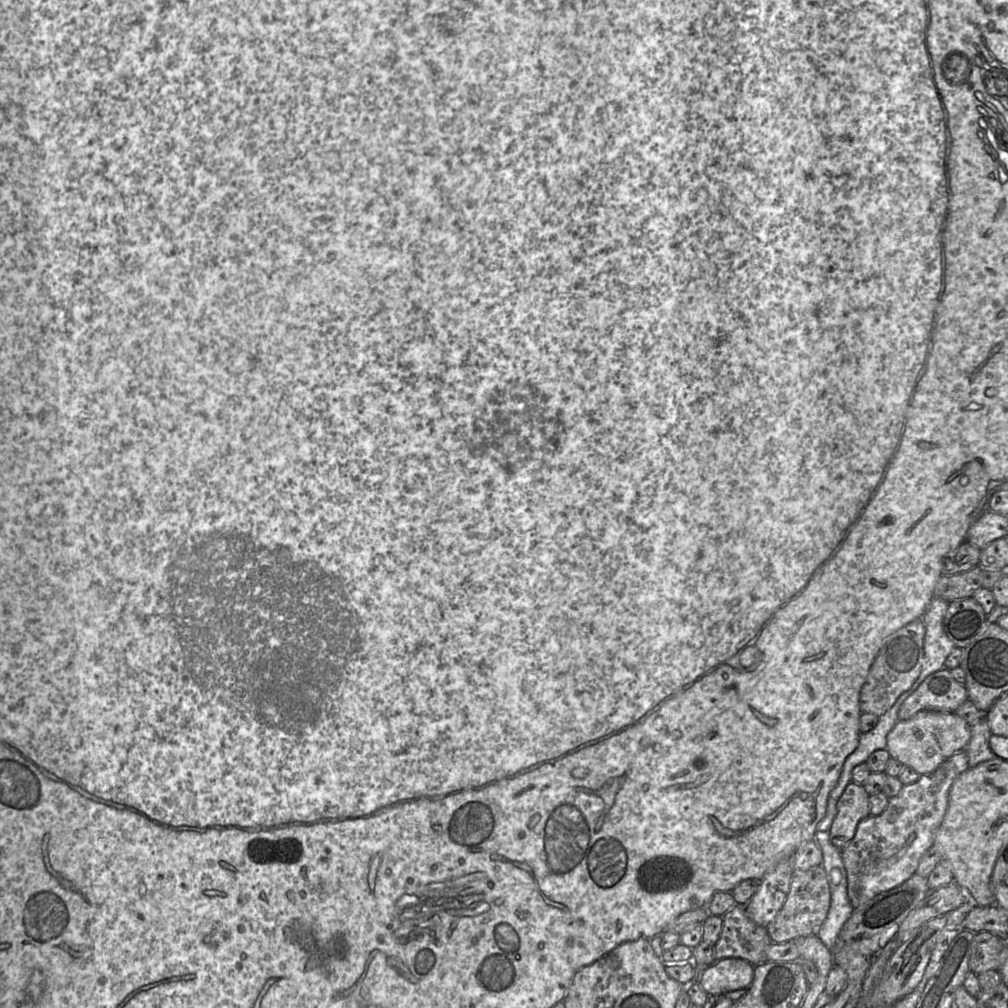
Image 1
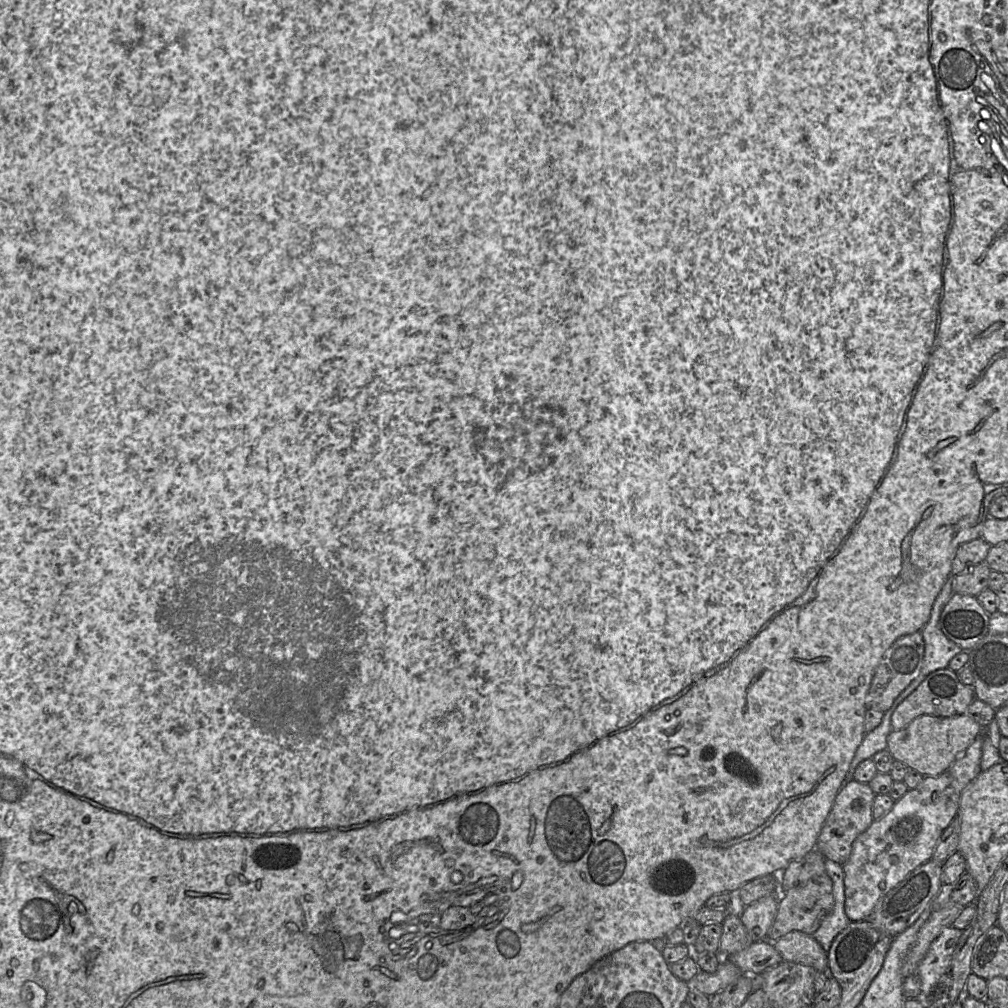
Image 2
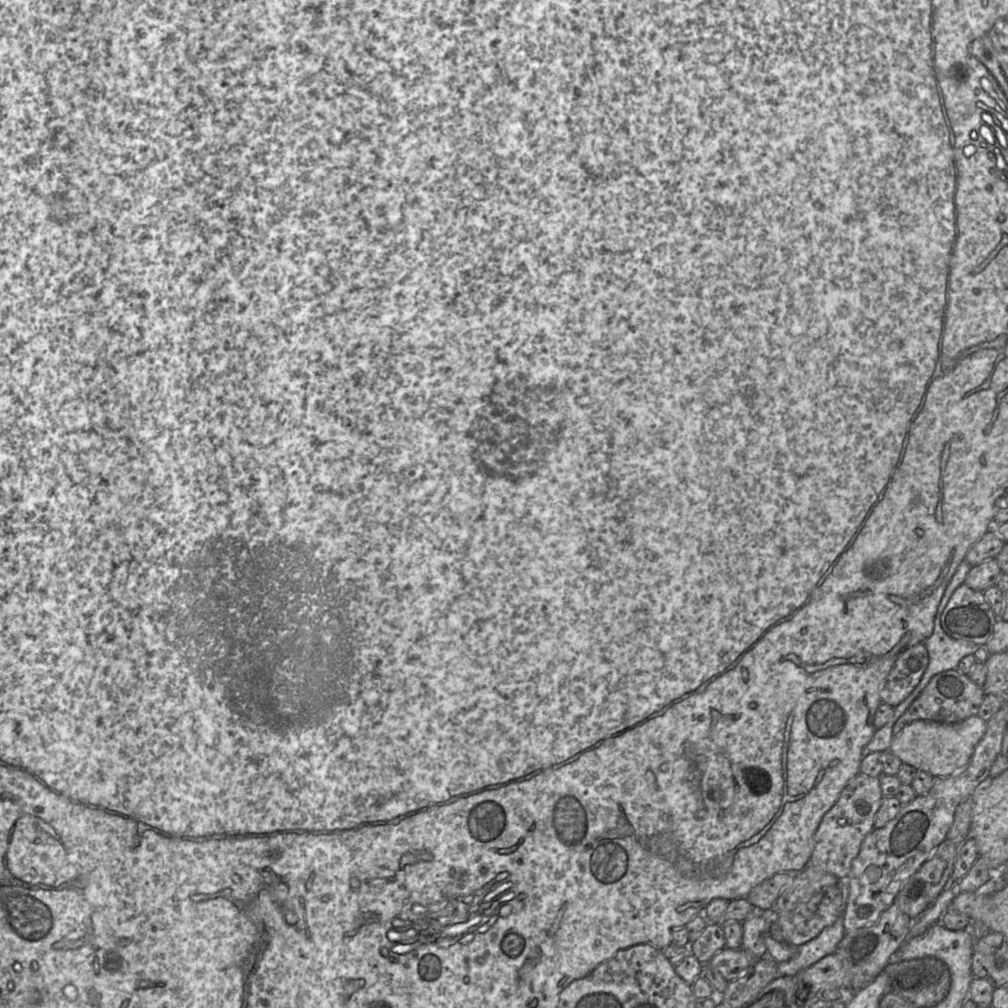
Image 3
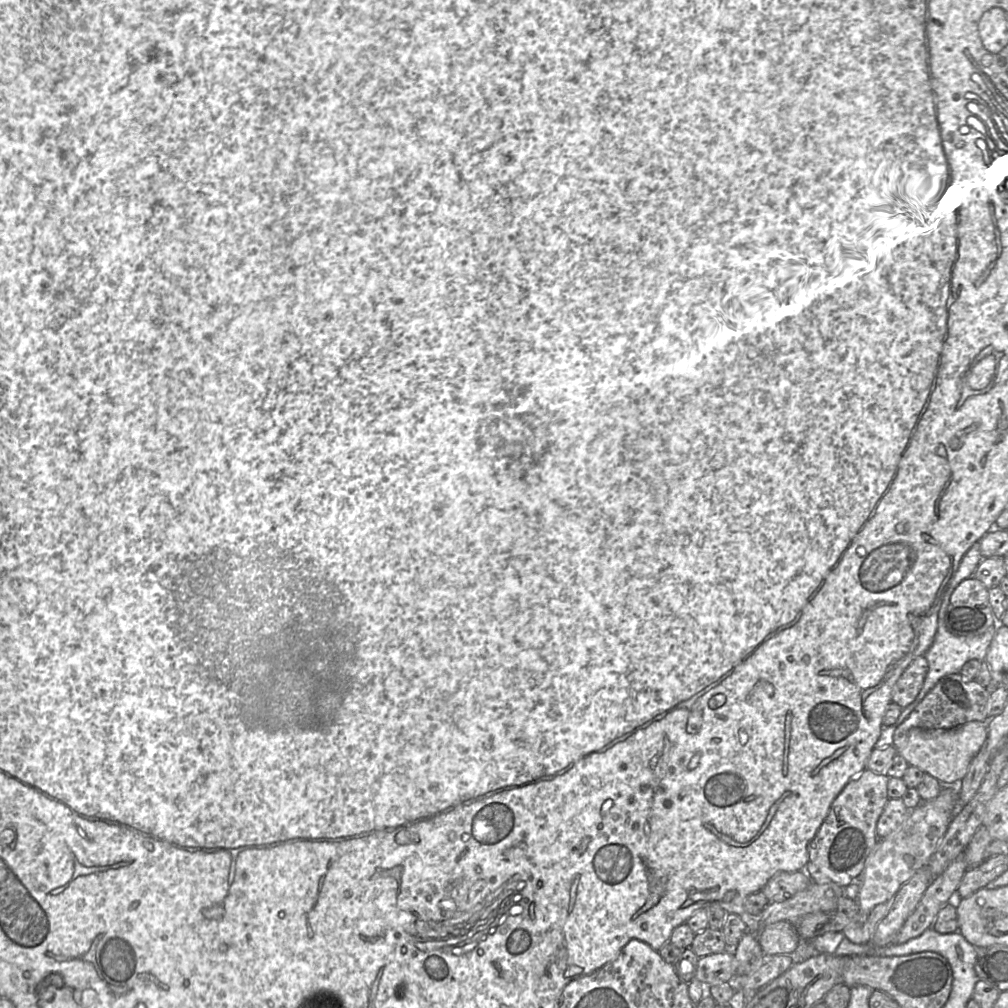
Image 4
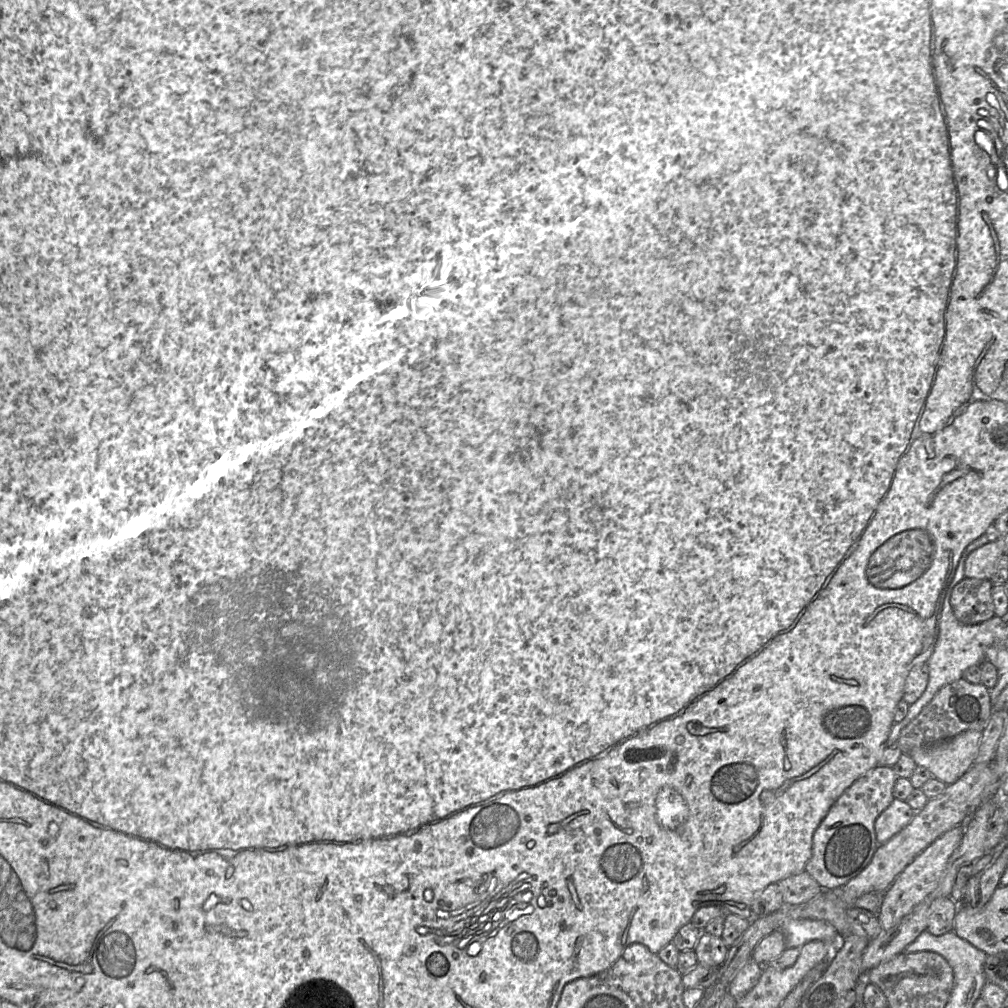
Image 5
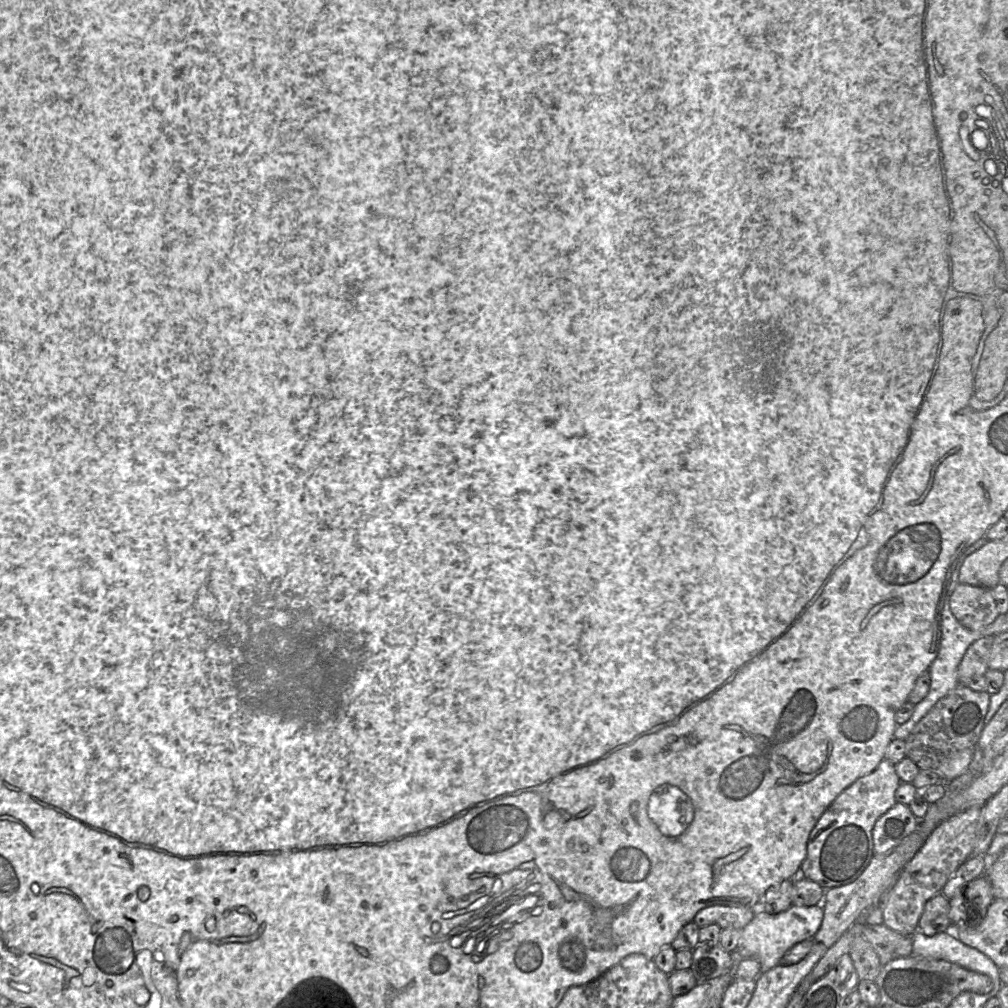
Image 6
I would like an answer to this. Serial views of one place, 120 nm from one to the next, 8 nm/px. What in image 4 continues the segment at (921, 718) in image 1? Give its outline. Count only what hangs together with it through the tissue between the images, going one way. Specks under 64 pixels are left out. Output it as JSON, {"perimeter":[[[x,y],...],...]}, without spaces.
{"perimeter":[[[970,721],[952,729],[911,728],[905,746],[897,752],[910,766],[936,778],[942,785],[960,784],[969,765],[987,740],[987,722]]]}

